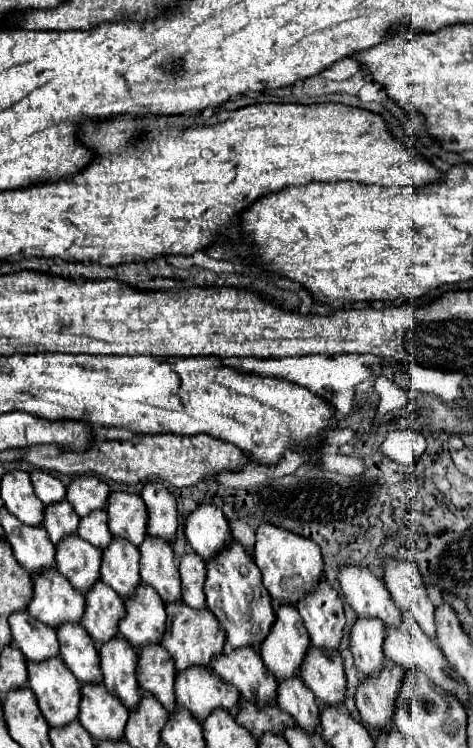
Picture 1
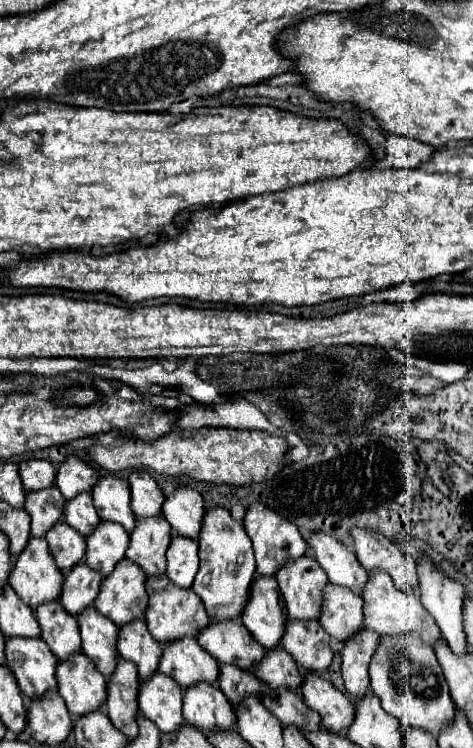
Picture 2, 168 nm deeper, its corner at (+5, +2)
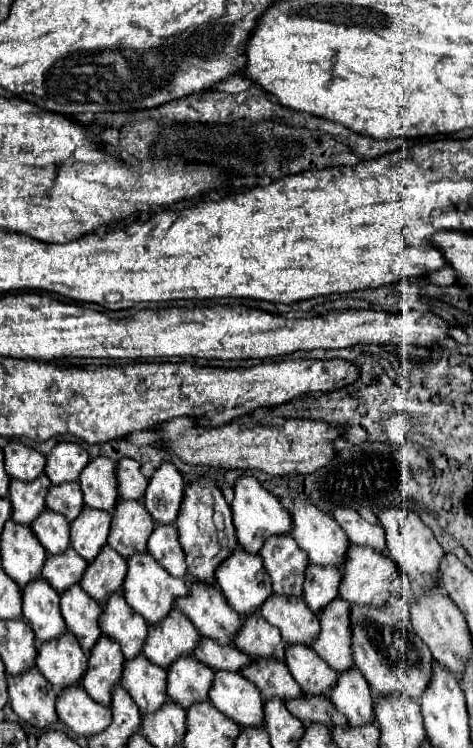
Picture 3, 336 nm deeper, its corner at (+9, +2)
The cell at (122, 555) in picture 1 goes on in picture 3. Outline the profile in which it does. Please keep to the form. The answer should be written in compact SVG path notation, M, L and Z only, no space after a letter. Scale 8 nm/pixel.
M85 508L85 512L81 512L81 518L71 524L71 548L87 562L93 562L93 558L97 558L101 548L107 544L109 526L109 512Z

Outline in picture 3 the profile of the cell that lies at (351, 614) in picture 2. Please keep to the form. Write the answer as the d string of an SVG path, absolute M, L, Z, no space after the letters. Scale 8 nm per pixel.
M309 564L309 574L305 576L307 578L305 578L303 600L313 614L319 614L327 604L339 598L339 584L343 576L339 570L329 570L313 564Z

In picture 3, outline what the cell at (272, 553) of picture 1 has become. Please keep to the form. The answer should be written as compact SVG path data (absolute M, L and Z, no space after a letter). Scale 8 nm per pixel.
M243 476L241 480L237 480L235 484L235 500L231 502L231 510L233 510L233 522L237 526L237 540L241 544L241 548L249 554L259 554L261 548L265 546L265 538L269 536L283 536L283 534L291 534L293 528L293 520L289 516L289 512L281 506L281 502L269 494L255 478L251 476Z

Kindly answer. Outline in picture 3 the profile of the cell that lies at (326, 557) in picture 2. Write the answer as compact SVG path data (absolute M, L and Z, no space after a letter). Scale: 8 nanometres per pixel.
M297 498L293 510L293 540L307 552L317 566L335 566L343 570L349 552L349 540L333 516L321 514L307 498Z

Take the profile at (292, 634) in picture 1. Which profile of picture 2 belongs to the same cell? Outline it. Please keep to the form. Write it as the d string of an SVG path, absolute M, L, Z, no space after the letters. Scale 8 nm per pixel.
M255 576L249 588L249 606L245 606L245 614L241 614L253 638L265 650L279 646L287 618L275 576Z

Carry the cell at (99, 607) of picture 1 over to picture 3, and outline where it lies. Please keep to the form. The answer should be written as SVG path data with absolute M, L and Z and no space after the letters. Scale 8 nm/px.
M69 548L65 554L59 554L57 558L47 556L43 578L59 594L63 594L67 588L71 588L73 584L77 584L83 578L85 568L87 568L87 562L73 548Z

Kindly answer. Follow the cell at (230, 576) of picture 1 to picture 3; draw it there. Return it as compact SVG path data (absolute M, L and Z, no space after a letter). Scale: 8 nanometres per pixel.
M201 476L193 484L185 488L185 498L181 506L181 514L177 518L177 530L179 530L179 542L187 556L187 572L205 586L215 586L217 568L233 556L233 552L239 548L237 542L237 530L233 526L233 514L229 504L225 502L221 490L207 478Z

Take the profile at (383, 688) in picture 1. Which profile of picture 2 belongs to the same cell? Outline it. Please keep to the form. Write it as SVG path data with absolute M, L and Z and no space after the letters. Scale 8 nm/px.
M359 630L349 642L343 642L341 654L341 674L345 680L345 688L351 698L361 698L369 690L369 662L377 650L379 634L373 630Z

